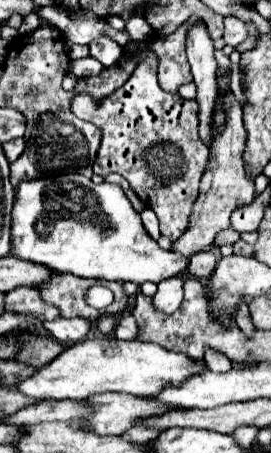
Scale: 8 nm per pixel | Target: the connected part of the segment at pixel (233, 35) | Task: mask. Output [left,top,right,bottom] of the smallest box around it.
[222,16,248,48]

